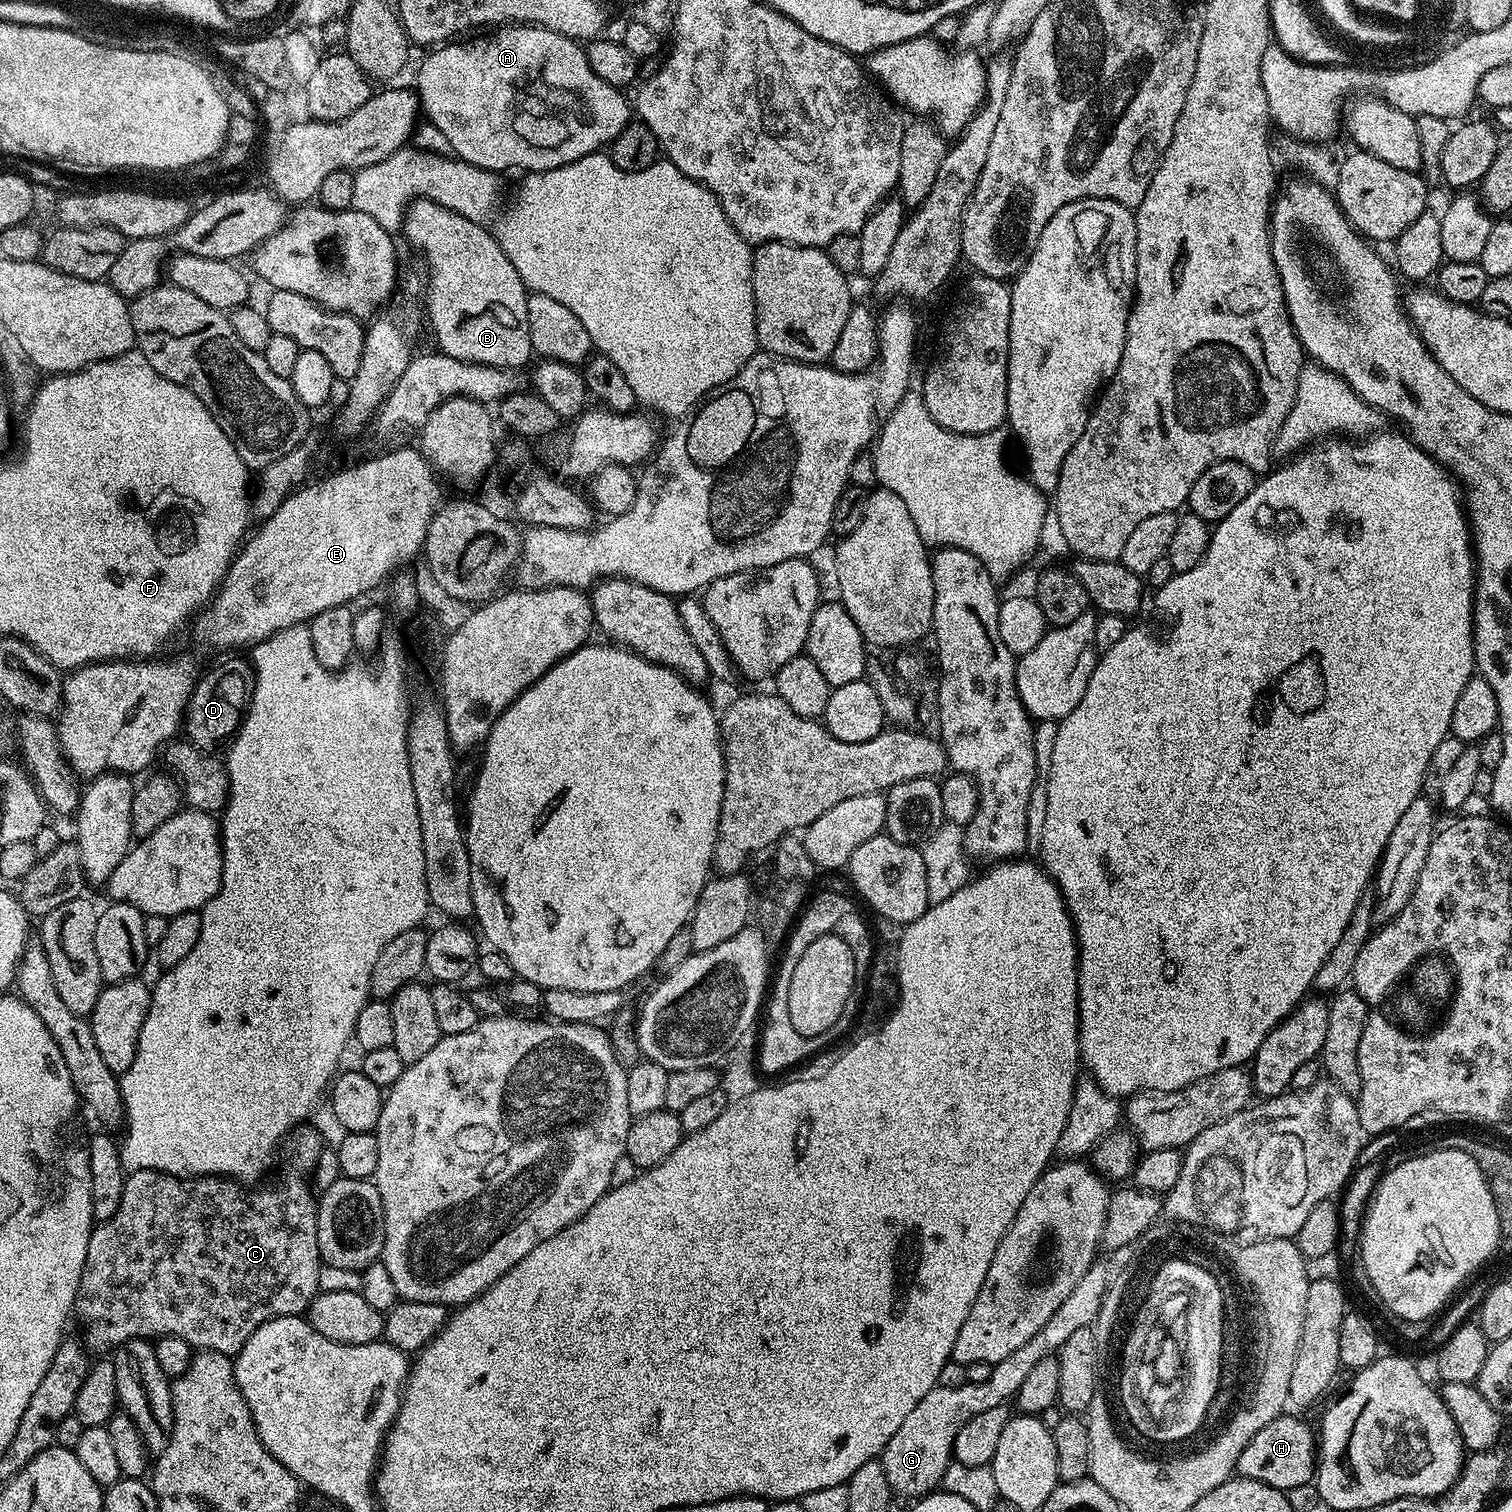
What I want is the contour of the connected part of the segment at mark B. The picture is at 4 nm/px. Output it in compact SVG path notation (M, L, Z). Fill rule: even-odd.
M415 199L404 210L402 236L424 255L424 264L428 267L426 320L427 323L428 320L432 323L432 332L440 343L437 344L439 351L462 362L520 370L523 369L523 364L534 356L528 325L530 293L522 278L518 278L514 262L506 258L495 235L489 229L487 232L484 227L483 223L475 224L470 222L470 218L462 218L462 214L454 214L454 210L446 210L446 206L438 202Z

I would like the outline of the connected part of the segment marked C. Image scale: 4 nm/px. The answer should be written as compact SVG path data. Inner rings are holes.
M305 1122L297 1124L284 1137L282 1141L283 1155L285 1152L286 1155L292 1157L289 1158L288 1165L281 1170L280 1177L273 1184L245 1186L223 1176L190 1176L185 1178L145 1168L127 1173L124 1178L122 1202L118 1202L118 1210L109 1220L99 1221L90 1234L86 1262L82 1266L80 1289L76 1292L74 1305L75 1319L80 1319L84 1324L83 1343L89 1349L95 1350L97 1348L100 1354L104 1354L109 1350L119 1348L128 1340L173 1336L174 1338L182 1338L186 1343L191 1344L193 1349L217 1352L234 1358L242 1350L246 1338L250 1338L250 1334L254 1334L254 1330L258 1330L258 1326L262 1326L279 1316L298 1316L307 1313L308 1305L320 1291L320 1269L322 1267L320 1251L318 1250L318 1226L316 1225L318 1200L314 1192L312 1196L313 1185L310 1183L310 1177L315 1173L320 1155L325 1151L326 1144L320 1137L319 1130L312 1125L312 1122Z

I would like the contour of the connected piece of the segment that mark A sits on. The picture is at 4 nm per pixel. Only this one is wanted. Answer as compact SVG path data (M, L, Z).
M530 24L500 26L489 32L492 32L489 36L480 36L477 40L466 41L465 44L448 42L443 46L433 47L429 51L432 53L421 62L420 69L416 72L414 91L420 97L420 107L423 115L426 117L427 123L433 124L438 130L442 130L446 142L450 142L453 153L459 159L497 174L503 174L507 168L524 168L525 173L545 172L546 170L554 170L558 166L566 166L570 162L578 162L578 158L582 158L591 152L599 152L605 146L611 145L612 140L618 138L618 134L622 134L622 130L630 122L629 97L627 100L621 89L610 86L602 78L598 78L594 74L594 70L590 70L587 51L577 41L558 34L549 28Z

